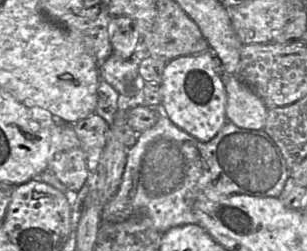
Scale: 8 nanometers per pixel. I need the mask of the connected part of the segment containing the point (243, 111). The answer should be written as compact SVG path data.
M225 74L222 79L227 93L227 121L243 129L264 129L268 108L260 97L238 75Z

